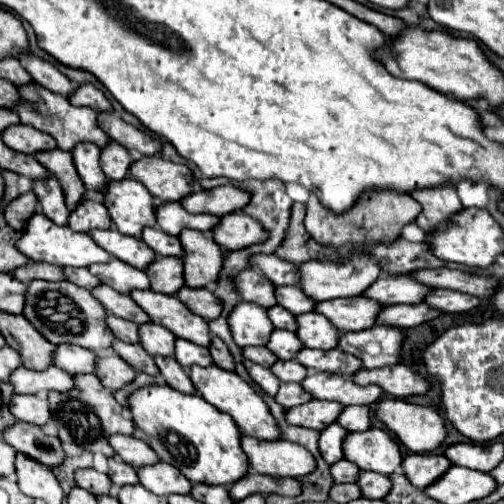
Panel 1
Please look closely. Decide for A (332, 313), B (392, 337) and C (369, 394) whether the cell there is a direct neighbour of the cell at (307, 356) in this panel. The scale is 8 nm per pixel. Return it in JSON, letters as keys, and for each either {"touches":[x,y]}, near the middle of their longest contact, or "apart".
{"A":"apart","B":{"touches":[352,355]},"C":{"touches":[330,372]}}

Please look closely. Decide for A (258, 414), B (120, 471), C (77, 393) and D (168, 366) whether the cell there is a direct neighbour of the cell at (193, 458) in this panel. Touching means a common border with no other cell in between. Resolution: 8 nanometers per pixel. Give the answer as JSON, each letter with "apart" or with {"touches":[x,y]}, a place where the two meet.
{"A":{"touches":[221,411]},"B":"apart","C":{"touches":[132,422]},"D":{"touches":[177,390]}}

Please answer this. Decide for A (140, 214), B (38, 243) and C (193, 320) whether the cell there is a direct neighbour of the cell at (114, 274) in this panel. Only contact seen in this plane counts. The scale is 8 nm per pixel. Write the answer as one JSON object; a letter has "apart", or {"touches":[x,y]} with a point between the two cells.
{"A":"apart","B":{"touches":[99,262]},"C":{"touches":[138,288]}}

